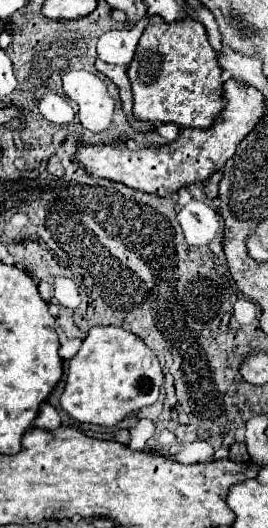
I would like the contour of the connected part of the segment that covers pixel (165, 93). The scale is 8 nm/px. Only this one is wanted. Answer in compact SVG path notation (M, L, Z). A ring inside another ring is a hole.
M159 16L149 18L127 74L135 96L133 114L143 122L173 122L181 128L209 128L225 106L217 52L209 46L203 24L193 18L171 24L163 22Z

